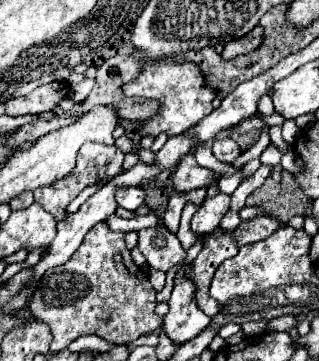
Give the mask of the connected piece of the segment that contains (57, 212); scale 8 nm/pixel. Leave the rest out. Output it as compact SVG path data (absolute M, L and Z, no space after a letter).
M84 144L84 148L80 148L78 156L76 156L76 166L74 170L64 176L62 180L58 180L56 184L48 186L48 188L38 188L34 190L34 198L36 202L48 210L56 220L64 220L66 218L66 206L90 184L96 184L102 176L116 176L120 174L122 168L122 160L124 160L124 152L116 146L104 146L104 144Z

